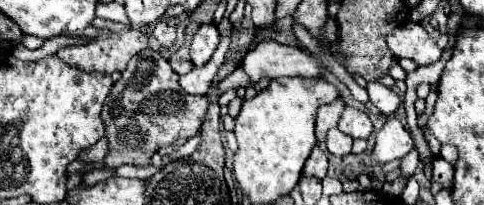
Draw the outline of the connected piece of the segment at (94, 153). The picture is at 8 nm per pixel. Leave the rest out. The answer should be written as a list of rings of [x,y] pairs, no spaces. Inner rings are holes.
[[[102,137],[92,149],[86,149],[86,153],[82,153],[82,161],[102,161],[102,157],[106,157],[106,153],[108,153],[108,139],[106,137]]]

